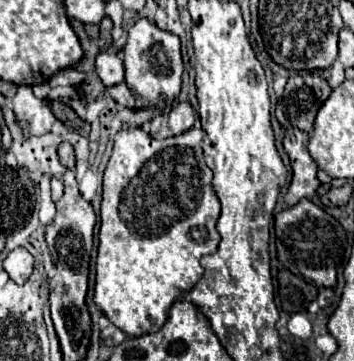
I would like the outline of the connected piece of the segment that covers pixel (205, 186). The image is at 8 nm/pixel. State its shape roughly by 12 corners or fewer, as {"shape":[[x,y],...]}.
{"shape":[[203,129],[119,131],[95,305],[155,333],[219,245]]}

